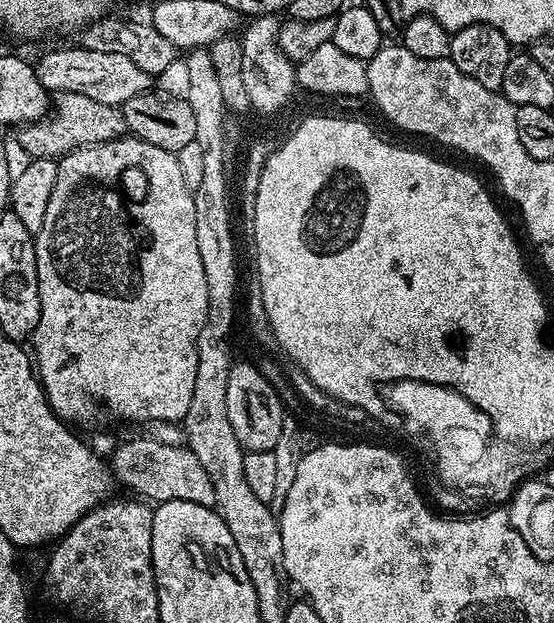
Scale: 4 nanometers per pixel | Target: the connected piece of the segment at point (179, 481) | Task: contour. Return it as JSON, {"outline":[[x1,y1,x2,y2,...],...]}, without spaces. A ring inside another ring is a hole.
{"outline":[[148,437,148,439,131,439,128,443,120,442,118,446,116,446,113,452,113,458,115,458,115,463,113,459,113,474,116,480,118,480,122,486,124,483,125,486,133,490,130,492,138,493,144,500,150,501,152,504,168,503,176,499,177,501,193,501,197,505,205,505,206,507,215,507,215,486,213,485,213,481,209,481,209,473,205,473,205,465,201,465,201,461,197,461,197,457,191,452,191,448,187,445,167,445,162,443,160,439,154,437]]}

